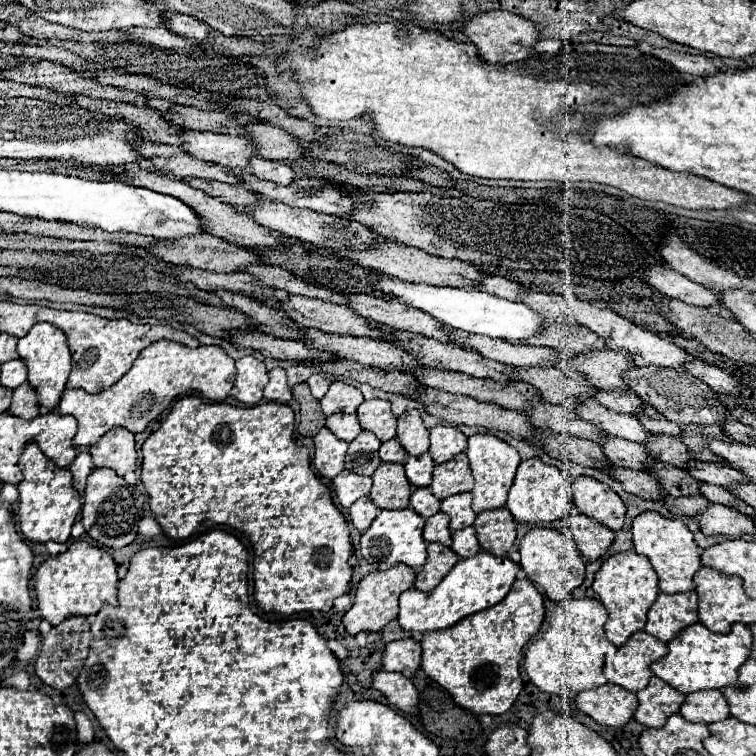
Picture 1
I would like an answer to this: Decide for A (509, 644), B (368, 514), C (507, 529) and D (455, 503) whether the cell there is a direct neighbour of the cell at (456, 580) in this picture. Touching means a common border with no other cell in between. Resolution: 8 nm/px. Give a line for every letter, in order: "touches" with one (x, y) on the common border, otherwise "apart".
A: touches (473, 613)
B: apart
C: touches (493, 553)
D: apart

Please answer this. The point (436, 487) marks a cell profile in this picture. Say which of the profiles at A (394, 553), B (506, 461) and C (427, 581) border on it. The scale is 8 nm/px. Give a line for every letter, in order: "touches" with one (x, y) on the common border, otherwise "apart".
A: apart
B: touches (470, 470)
C: apart

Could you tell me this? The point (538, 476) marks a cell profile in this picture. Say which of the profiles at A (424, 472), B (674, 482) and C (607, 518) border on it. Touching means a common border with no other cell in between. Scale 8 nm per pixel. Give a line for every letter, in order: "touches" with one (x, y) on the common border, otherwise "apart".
A: apart
B: apart
C: touches (573, 494)

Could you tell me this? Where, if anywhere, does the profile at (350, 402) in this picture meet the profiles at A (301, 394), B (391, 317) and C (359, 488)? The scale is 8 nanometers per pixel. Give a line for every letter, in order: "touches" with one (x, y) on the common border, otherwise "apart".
A: touches (321, 409)
B: apart
C: apart

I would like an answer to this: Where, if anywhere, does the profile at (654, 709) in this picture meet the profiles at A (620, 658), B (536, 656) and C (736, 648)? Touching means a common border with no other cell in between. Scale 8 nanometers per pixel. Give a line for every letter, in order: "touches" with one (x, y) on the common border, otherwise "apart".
A: touches (645, 685)
B: apart
C: touches (669, 684)

